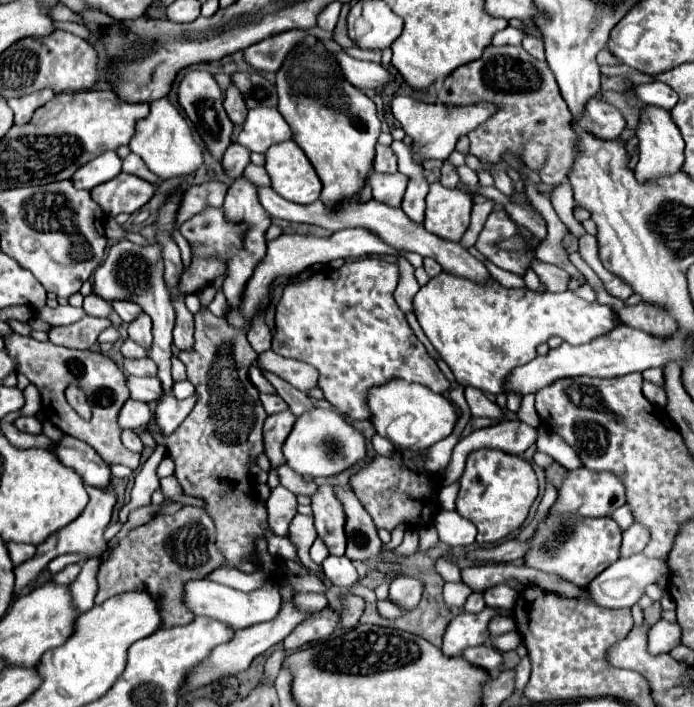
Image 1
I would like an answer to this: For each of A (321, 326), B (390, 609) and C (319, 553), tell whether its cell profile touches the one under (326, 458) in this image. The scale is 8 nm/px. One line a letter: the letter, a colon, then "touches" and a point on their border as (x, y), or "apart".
A: touches (339, 412)
B: apart
C: apart

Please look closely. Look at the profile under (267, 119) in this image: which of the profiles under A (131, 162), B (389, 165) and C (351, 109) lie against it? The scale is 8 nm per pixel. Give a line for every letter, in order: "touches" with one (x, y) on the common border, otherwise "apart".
A: apart
B: apart
C: touches (285, 122)

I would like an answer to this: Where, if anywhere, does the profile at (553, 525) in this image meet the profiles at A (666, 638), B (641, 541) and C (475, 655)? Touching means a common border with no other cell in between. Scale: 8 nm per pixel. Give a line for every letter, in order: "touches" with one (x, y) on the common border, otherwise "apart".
A: apart
B: touches (620, 545)
C: apart

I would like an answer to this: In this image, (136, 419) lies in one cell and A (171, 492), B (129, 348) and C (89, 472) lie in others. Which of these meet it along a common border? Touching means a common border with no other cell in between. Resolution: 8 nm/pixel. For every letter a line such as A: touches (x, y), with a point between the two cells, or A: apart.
A: apart
B: apart
C: apart

